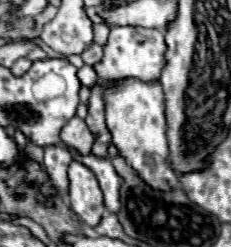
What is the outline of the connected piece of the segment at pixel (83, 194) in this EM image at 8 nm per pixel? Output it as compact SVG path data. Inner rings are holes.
M72 161L68 169L68 179L70 179L70 209L86 225L96 227L106 207L94 173L86 165Z

